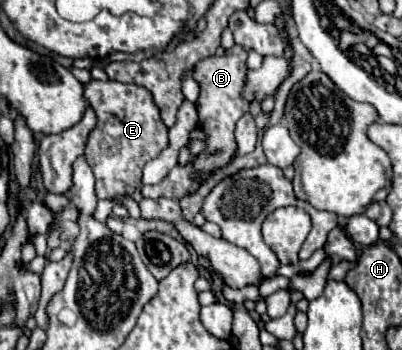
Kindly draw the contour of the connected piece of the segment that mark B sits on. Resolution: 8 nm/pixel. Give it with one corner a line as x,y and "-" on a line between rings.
232,46
224,56
208,56
200,60
194,68
194,80
200,84
200,98
196,102
196,110
202,122
202,130
208,134
206,150
198,154
192,162
198,166
198,172
210,174
214,168
226,166
236,150
234,126
242,114
248,112
248,102
242,98
242,78
246,78
246,58
248,52
242,46

